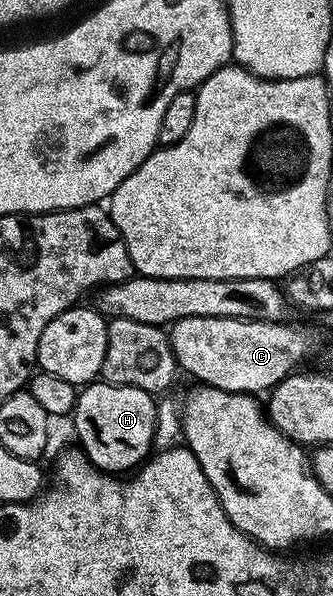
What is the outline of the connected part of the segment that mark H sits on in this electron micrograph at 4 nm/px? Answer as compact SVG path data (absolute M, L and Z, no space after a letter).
M104 380L88 383L78 393L77 406L71 415L73 430L81 441L80 449L86 459L102 472L132 471L140 467L154 449L157 406L153 402L156 402L154 395L143 388L116 386Z

